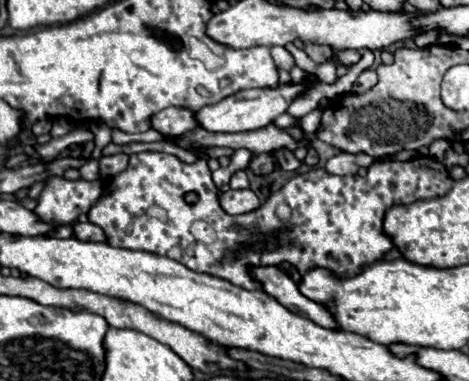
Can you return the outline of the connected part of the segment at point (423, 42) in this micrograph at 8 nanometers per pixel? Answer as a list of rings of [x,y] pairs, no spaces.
[[[434,29],[423,34],[418,34],[413,38],[414,43],[418,48],[423,49],[424,47],[429,47],[430,45],[436,44],[438,42],[437,40],[440,34],[441,30],[439,29]]]

